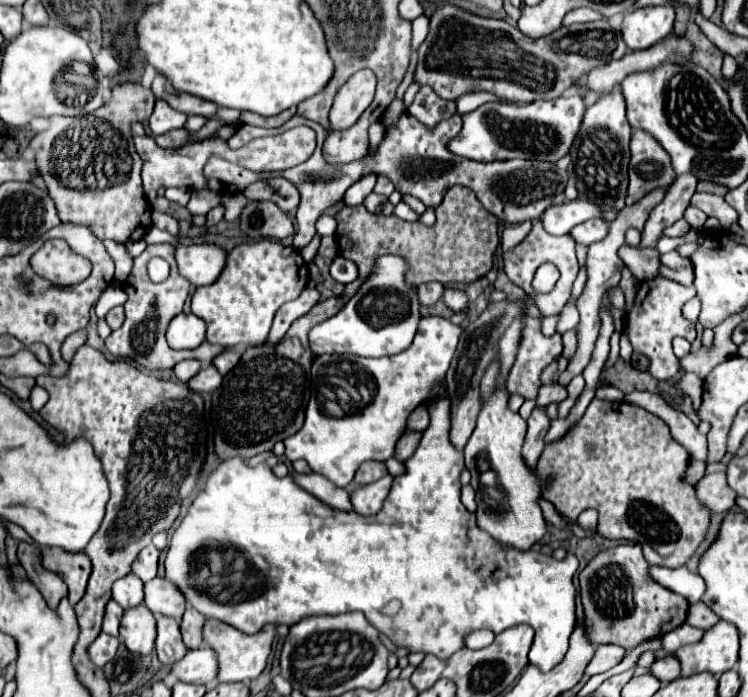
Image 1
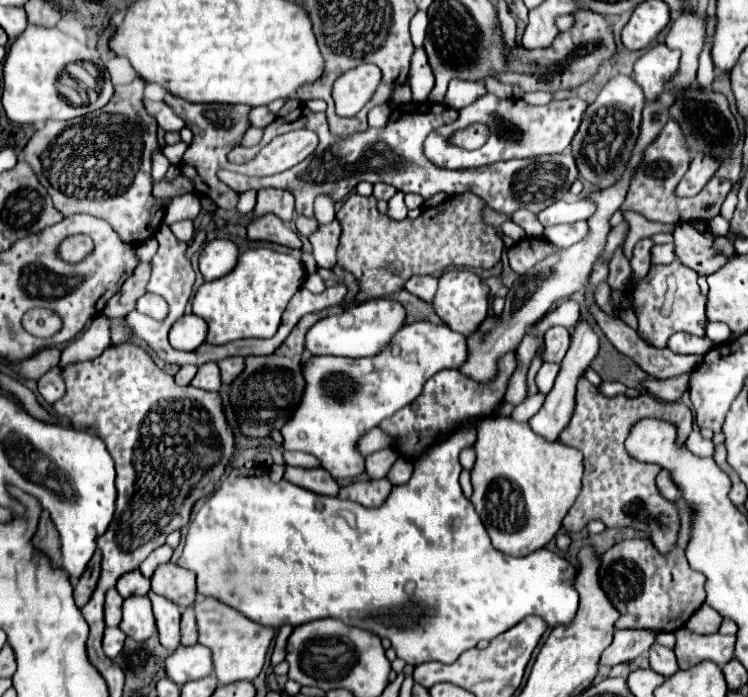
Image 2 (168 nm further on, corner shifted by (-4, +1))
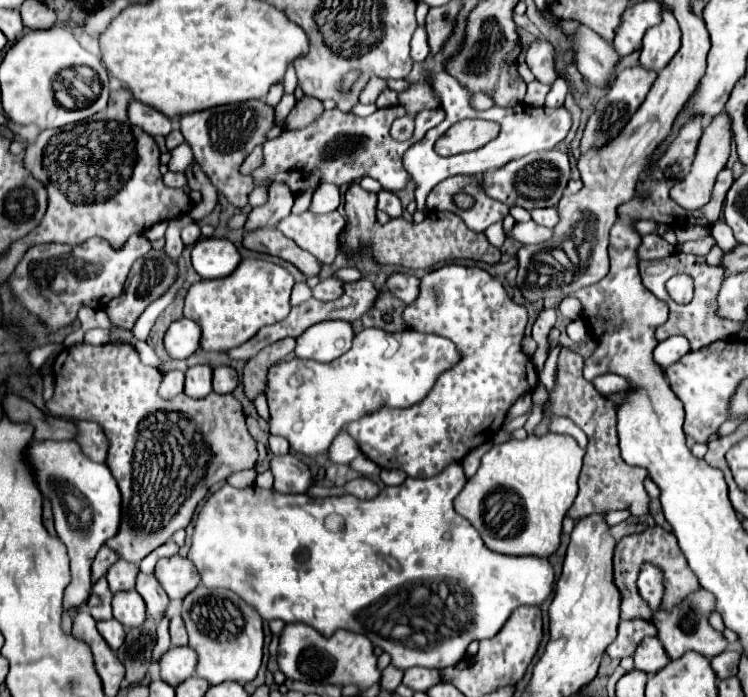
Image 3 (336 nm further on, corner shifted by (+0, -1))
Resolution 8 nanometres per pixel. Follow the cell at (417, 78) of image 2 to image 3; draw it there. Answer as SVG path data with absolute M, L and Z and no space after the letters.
M418 26L414 36L412 36L412 58L416 62L422 62L428 54L430 54L430 50L428 50L428 34L426 34L424 26Z

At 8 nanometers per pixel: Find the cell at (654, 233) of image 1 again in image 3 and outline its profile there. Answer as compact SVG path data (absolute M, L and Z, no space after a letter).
M726 112L718 114L712 118L712 122L704 128L704 134L700 138L700 144L698 144L698 152L696 152L696 160L692 164L692 172L682 180L678 182L672 190L670 190L670 196L682 206L682 208L688 208L688 210L694 210L694 208L700 208L704 204L708 204L708 198L712 198L712 186L716 182L716 176L718 172L726 166L728 162L728 156L730 156L730 144L732 144L732 120Z

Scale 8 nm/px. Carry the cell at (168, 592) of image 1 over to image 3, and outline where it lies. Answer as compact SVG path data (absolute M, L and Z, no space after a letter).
M170 556L158 560L154 574L172 600L182 600L200 584L196 568L188 558L182 556Z

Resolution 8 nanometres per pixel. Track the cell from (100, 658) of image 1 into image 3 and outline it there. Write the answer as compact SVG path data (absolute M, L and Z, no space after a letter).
M114 618L104 620L104 622L98 620L96 628L98 628L98 632L102 634L102 638L108 642L108 646L112 650L116 650L124 642L124 628L122 628L122 624L118 620L114 620Z

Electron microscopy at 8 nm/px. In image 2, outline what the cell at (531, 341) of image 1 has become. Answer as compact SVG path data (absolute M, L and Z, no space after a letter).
M554 326L546 332L546 344L544 344L544 352L542 352L542 362L546 360L562 360L568 346L570 346L570 334L566 328L562 326Z

